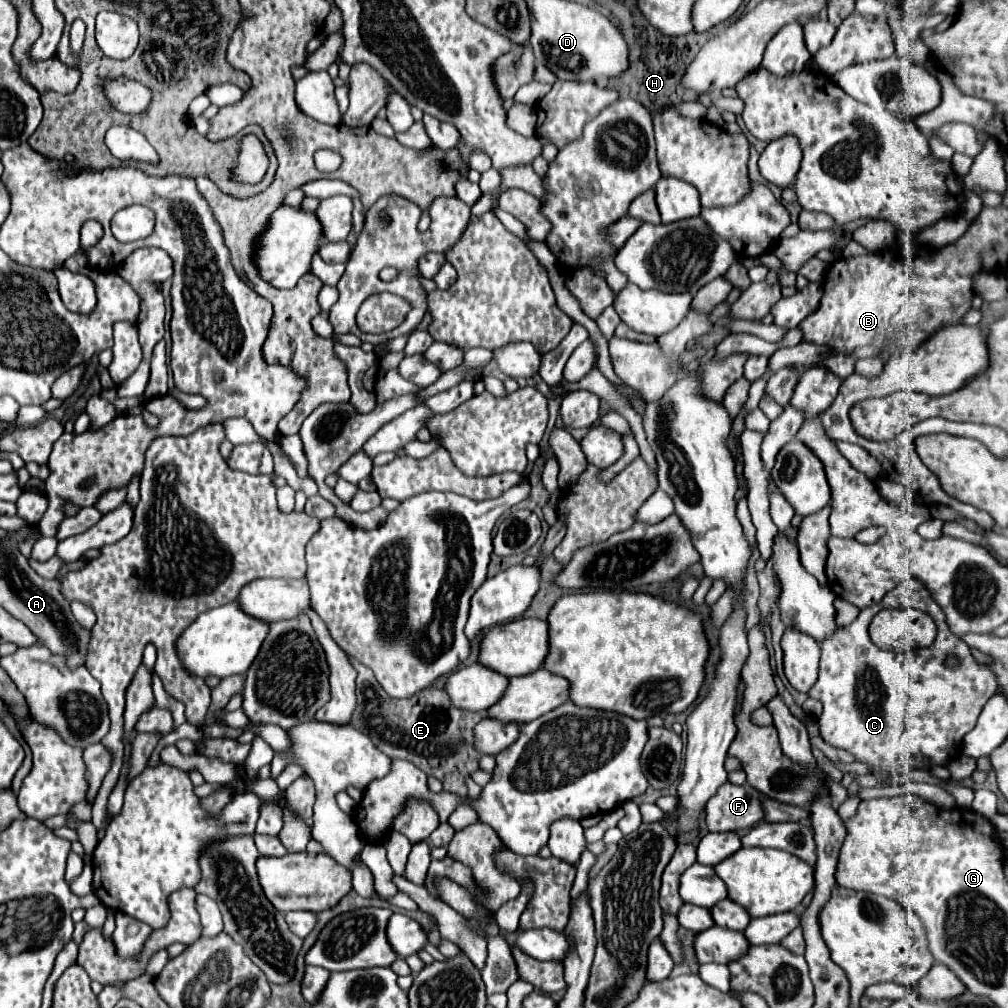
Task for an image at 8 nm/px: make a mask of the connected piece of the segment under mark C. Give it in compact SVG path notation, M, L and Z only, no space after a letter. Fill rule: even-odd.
M907 579L893 591L889 591L877 605L861 609L859 617L851 625L839 627L831 639L821 641L819 679L809 689L809 697L819 699L823 703L823 713L819 717L823 741L853 753L861 763L869 763L881 773L899 773L899 769L905 771L905 763L909 761L915 761L919 769L929 769L931 763L945 765L949 759L953 759L961 749L959 743L963 741L963 735L975 727L981 709L997 691L999 687L995 675L987 671L983 665L979 665L973 659L969 645L949 631L945 615L939 609L939 605L931 599L929 591L917 579ZM889 607L913 607L931 615L937 625L937 637L933 645L913 649L907 653L881 651L877 645L873 645L867 631L869 623L877 615L877 611ZM949 657L955 657L957 663L949 665ZM921 755L929 757L929 761L917 759Z

